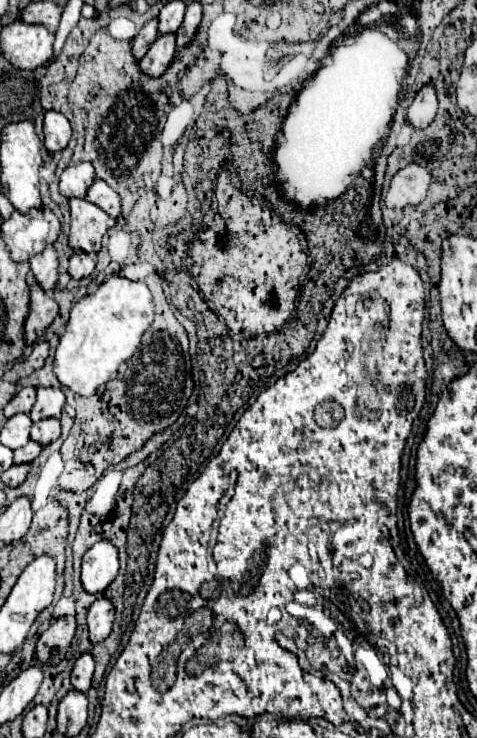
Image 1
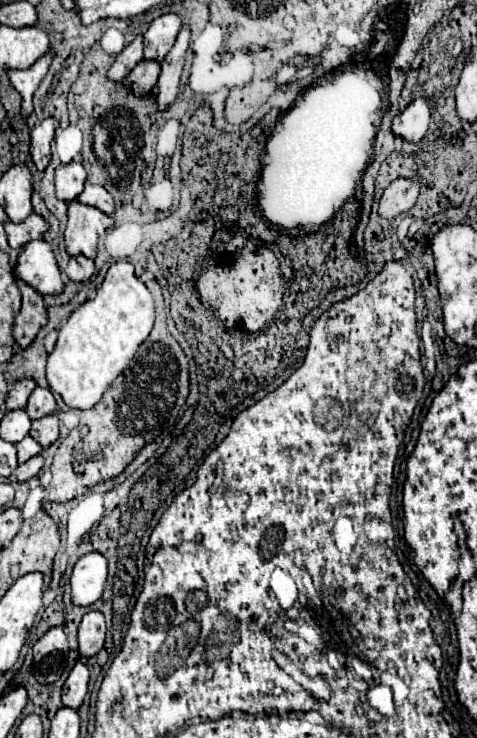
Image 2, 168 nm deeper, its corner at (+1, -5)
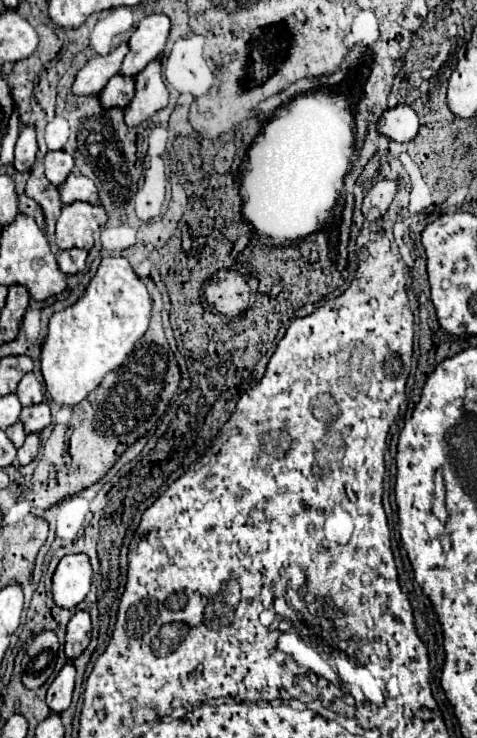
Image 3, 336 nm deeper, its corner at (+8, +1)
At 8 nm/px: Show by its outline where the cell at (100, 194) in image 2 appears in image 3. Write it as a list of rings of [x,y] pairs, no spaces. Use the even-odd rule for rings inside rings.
[[[70,174],[68,180],[58,190],[60,190],[60,196],[62,196],[64,204],[72,204],[76,200],[88,202],[88,204],[98,204],[96,186],[92,184],[92,180],[88,176]]]

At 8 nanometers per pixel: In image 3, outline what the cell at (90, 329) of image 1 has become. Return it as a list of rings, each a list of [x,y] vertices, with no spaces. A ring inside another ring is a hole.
[[[122,256],[102,258],[98,272],[90,280],[82,298],[76,304],[68,306],[66,310],[52,314],[50,318],[48,336],[42,346],[42,376],[46,382],[49,398],[58,404],[68,406],[82,402],[94,388],[98,388],[98,384],[110,370],[116,370],[126,360],[134,344],[144,336],[148,320],[150,320],[150,296],[142,280],[134,274],[130,262]]]

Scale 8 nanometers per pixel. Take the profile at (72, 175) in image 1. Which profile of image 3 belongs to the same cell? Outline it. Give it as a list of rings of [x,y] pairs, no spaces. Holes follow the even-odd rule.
[[[48,152],[44,158],[44,166],[46,166],[46,178],[54,184],[54,186],[62,186],[64,180],[68,178],[68,174],[74,168],[74,158],[68,152]]]

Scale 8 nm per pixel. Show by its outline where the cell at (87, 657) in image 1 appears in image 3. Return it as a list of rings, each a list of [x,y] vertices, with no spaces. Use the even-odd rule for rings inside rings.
[[[68,662],[68,664],[64,664],[64,668],[58,672],[58,676],[54,678],[54,682],[48,688],[46,702],[52,712],[60,714],[70,706],[72,692],[74,692],[74,680],[76,680],[76,668]]]

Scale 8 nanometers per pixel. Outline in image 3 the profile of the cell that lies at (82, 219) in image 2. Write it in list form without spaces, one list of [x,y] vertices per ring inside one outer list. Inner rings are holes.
[[[72,202],[62,206],[62,214],[56,222],[56,244],[62,250],[94,246],[94,230],[100,230],[107,222],[107,214],[101,205],[88,202]]]

